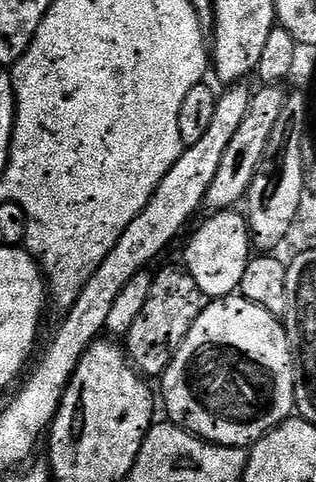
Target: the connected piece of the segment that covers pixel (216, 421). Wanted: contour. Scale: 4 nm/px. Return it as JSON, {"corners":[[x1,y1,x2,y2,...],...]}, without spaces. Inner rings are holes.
{"corners":[[239,295,209,300,164,372,162,409,168,412,167,420,171,424,188,430,203,441,251,447,296,413,297,372,292,344,288,342,281,318]]}

